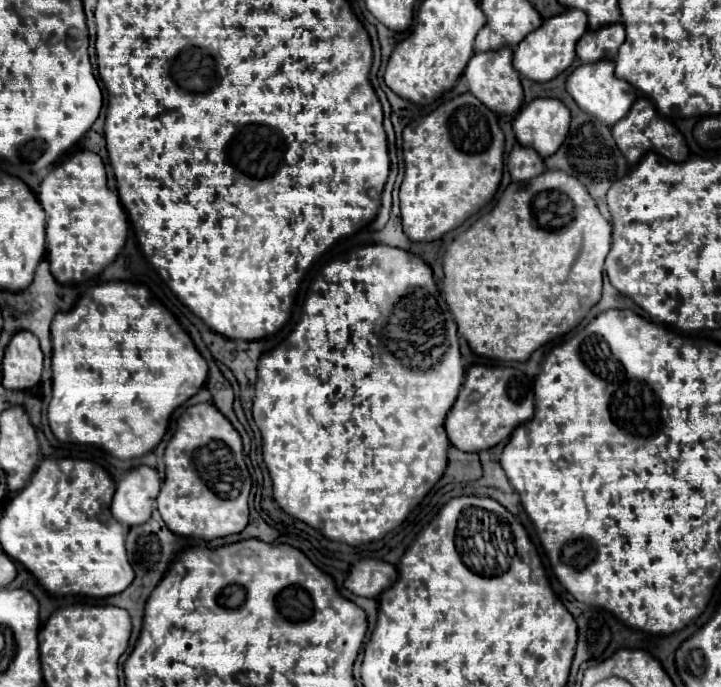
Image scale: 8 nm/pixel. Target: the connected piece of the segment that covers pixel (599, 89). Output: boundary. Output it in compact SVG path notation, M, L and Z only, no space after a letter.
M599 60L597 64L581 64L569 74L567 84L565 84L567 92L573 96L577 106L583 112L597 116L597 120L601 120L603 124L609 124L609 128L613 124L617 124L617 120L625 118L629 108L637 100L637 90L629 82L615 78L613 68L615 68L615 64L611 60Z

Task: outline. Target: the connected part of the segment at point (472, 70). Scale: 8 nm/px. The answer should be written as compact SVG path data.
M501 48L495 52L477 52L469 60L465 68L465 80L469 84L469 92L477 96L489 110L499 114L517 114L523 104L523 88L519 72L511 64L513 52L511 48Z

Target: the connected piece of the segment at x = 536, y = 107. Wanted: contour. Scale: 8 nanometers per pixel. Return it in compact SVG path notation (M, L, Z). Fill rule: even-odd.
M535 98L513 120L513 132L521 146L529 146L547 158L557 152L569 132L569 110L561 100Z

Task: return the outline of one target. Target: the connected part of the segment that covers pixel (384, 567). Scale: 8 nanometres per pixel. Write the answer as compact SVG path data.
M367 558L359 560L351 568L345 580L345 588L357 596L377 598L385 588L391 588L395 580L397 580L397 570L393 564Z

